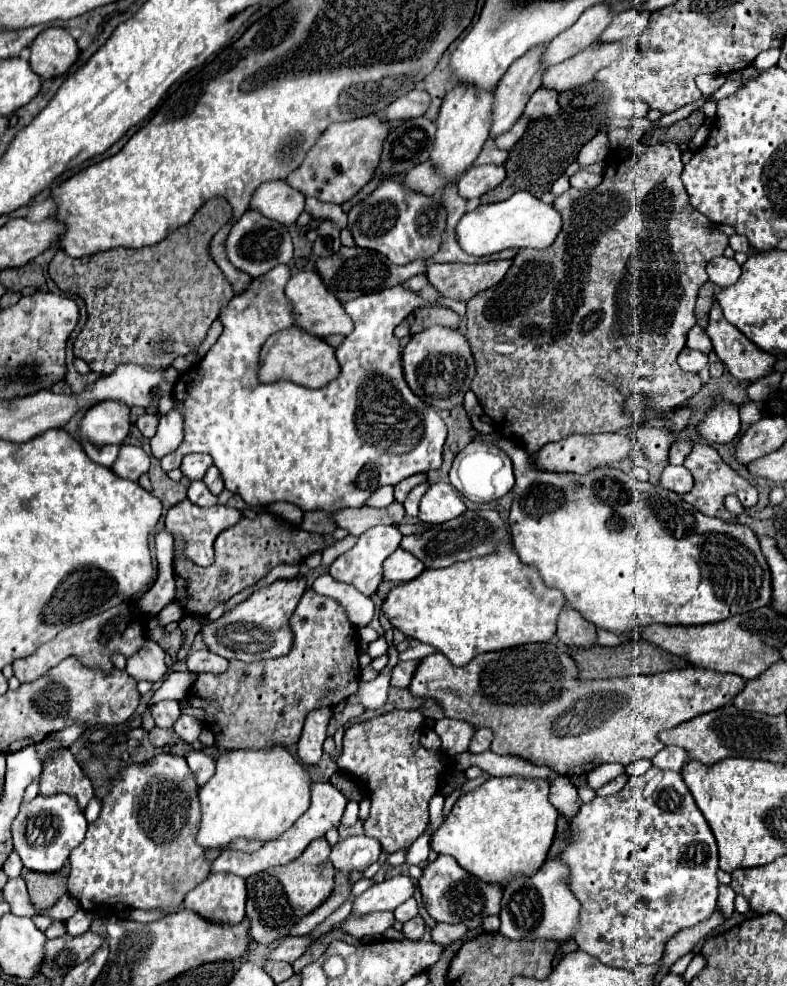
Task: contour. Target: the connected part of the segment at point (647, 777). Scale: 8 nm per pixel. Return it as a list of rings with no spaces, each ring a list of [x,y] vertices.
[[[650,768],[642,776],[630,776],[628,784],[618,794],[608,796],[608,798],[596,796],[592,802],[584,804],[578,810],[578,814],[574,816],[572,826],[574,826],[574,832],[572,832],[570,844],[560,854],[560,858],[570,870],[570,878],[568,878],[570,890],[582,904],[582,908],[580,908],[580,928],[578,928],[574,940],[578,942],[580,950],[586,950],[588,954],[596,956],[602,964],[616,966],[616,968],[626,968],[626,970],[634,970],[634,968],[638,968],[642,964],[656,964],[662,958],[662,948],[664,948],[668,938],[672,938],[682,928],[688,928],[688,926],[694,926],[694,924],[700,924],[700,922],[708,920],[714,914],[716,898],[718,898],[718,880],[716,880],[718,850],[716,850],[716,840],[714,840],[714,834],[712,834],[704,814],[698,810],[688,786],[684,784],[680,772]]]

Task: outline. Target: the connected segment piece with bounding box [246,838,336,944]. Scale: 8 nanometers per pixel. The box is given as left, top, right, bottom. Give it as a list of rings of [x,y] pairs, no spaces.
[[[326,838],[312,840],[310,846],[286,866],[268,868],[260,874],[248,878],[248,902],[246,918],[250,920],[250,938],[258,944],[272,944],[278,938],[290,934],[292,926],[302,920],[302,916],[314,912],[332,892],[334,866],[330,862],[330,846]]]

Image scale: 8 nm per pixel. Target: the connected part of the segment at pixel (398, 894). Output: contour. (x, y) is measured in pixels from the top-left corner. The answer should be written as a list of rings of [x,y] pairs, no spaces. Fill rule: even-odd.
[[[394,876],[380,884],[374,884],[362,892],[352,904],[352,916],[366,916],[380,910],[394,910],[406,902],[414,892],[414,882],[408,876]]]

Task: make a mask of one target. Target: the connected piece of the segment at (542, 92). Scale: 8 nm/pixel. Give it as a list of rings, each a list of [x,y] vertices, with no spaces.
[[[546,88],[536,90],[530,98],[530,102],[526,104],[524,116],[528,120],[534,120],[534,118],[552,118],[552,114],[560,114],[560,106],[558,106],[556,98],[558,98],[558,94],[554,90],[546,90]]]

